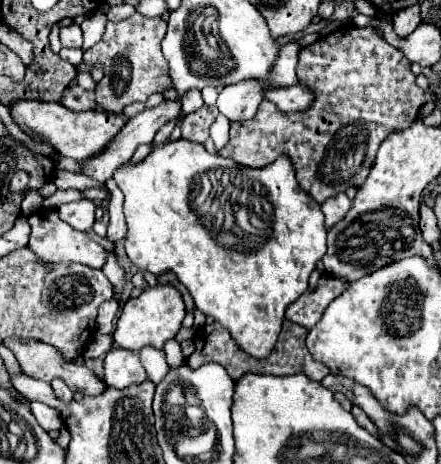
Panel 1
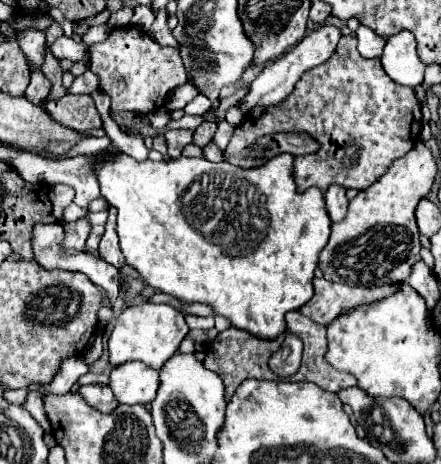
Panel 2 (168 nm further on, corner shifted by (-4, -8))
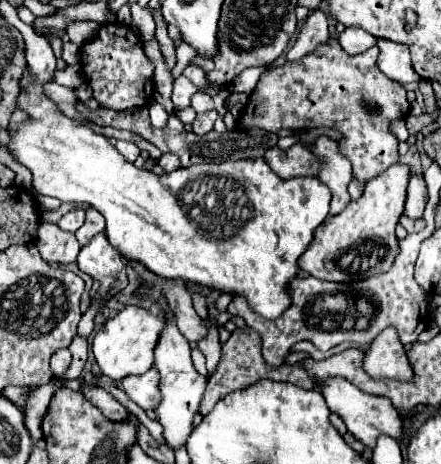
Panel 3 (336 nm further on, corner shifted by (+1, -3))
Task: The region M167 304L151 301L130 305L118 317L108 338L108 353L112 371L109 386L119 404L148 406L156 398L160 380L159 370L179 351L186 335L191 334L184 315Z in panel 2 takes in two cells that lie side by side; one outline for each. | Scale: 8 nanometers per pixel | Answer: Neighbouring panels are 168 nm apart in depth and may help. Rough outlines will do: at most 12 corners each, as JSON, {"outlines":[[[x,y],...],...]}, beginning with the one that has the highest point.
{"outlines":[[[142,300],[114,318],[112,367],[156,371],[191,334],[182,314]],[[138,361],[110,371],[119,404],[148,406],[159,371]]]}

